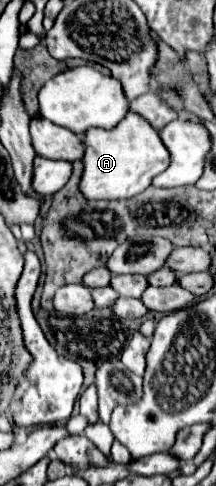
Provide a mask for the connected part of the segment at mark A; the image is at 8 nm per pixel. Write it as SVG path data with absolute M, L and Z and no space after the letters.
M128 112L126 118L112 130L90 128L84 138L84 146L86 154L82 158L84 174L80 190L88 200L132 198L146 190L152 184L152 178L170 164L170 152L166 150L160 132L134 112Z

